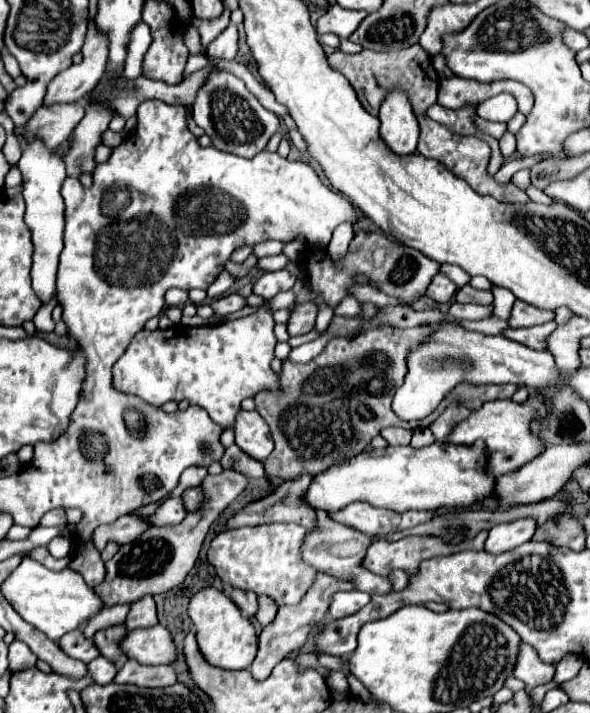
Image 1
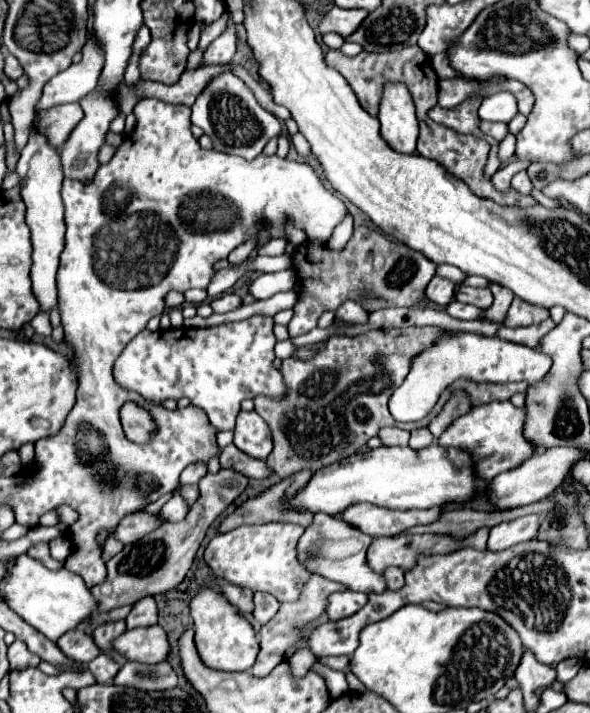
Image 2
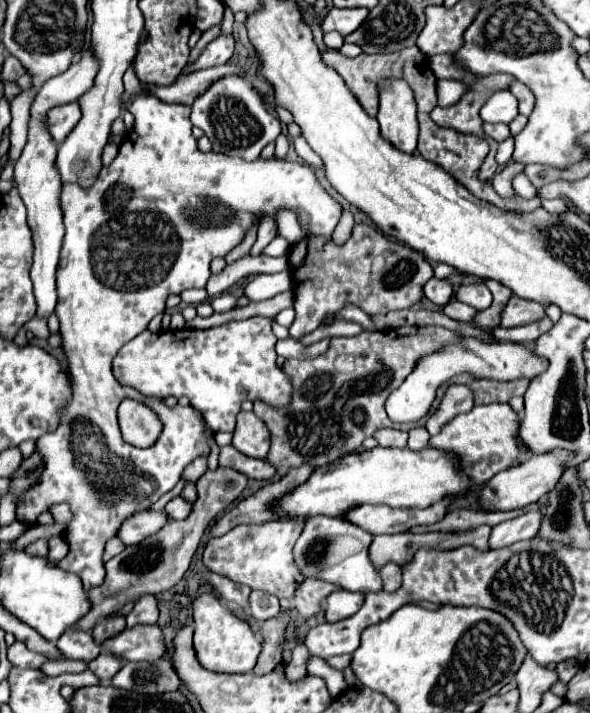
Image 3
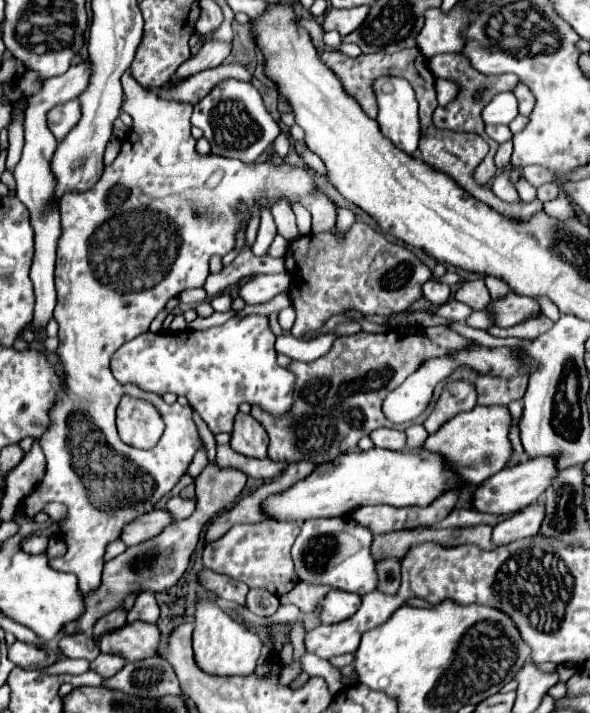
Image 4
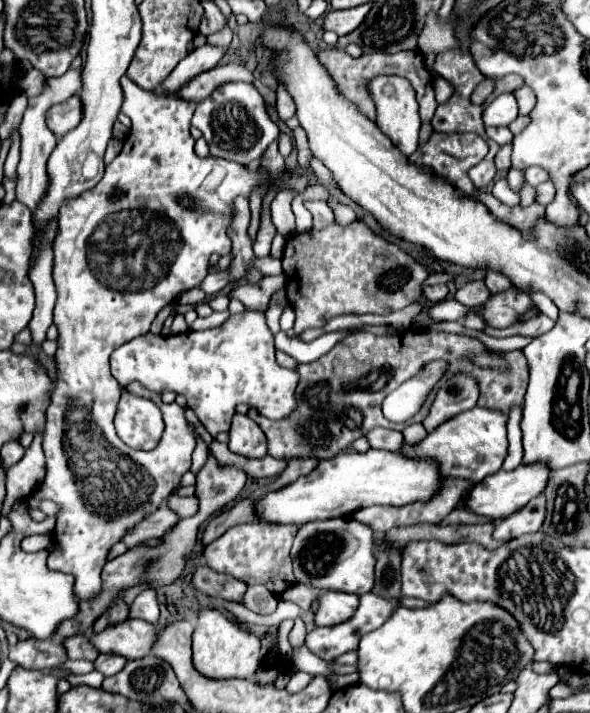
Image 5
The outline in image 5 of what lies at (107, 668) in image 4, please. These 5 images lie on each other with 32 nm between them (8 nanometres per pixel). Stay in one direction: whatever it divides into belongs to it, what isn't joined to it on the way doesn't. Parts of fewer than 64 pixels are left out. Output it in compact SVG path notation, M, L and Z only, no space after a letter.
M100 654L96 660L94 660L94 670L102 672L104 676L114 676L116 672L120 672L126 664L126 658L124 656L118 656L118 654Z

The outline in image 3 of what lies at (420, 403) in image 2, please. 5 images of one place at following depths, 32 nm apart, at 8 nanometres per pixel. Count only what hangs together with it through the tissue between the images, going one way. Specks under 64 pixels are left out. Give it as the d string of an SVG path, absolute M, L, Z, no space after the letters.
M462 336L458 342L444 344L440 350L452 350L452 352L432 352L422 356L414 370L408 374L408 378L402 382L400 388L396 388L388 396L388 416L392 416L394 422L416 422L422 416L428 414L432 408L432 402L436 398L436 390L442 384L448 384L458 374L470 374L474 378L486 378L486 380L534 380L548 368L548 360L542 356L536 356L528 346L524 344L512 344L512 342L484 342L480 338Z

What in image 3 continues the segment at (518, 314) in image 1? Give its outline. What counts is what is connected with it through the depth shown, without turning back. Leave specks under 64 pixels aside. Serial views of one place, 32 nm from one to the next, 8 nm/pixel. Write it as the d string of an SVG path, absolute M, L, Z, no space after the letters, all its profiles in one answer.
M512 296L504 314L502 314L500 326L514 328L514 326L522 326L522 324L528 324L528 322L538 322L544 316L546 316L546 310L544 310L542 304Z

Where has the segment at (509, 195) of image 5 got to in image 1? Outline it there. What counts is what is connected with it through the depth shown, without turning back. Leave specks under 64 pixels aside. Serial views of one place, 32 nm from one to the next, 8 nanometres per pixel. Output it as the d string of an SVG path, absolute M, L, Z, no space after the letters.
M530 156L530 158L508 158L508 162L494 174L496 176L496 180L500 182L500 184L506 184L506 182L510 182L510 178L518 172L518 170L522 170L522 168L532 168L534 164L538 164L538 162L542 162L542 156Z

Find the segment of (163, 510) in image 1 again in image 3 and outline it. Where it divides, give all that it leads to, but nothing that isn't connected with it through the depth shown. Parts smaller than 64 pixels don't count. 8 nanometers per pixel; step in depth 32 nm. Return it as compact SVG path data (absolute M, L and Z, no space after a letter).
M182 496L172 498L172 500L164 506L164 514L166 514L170 520L184 520L190 510L192 510L192 504L188 504Z

